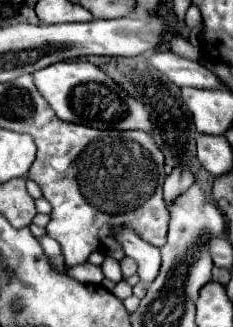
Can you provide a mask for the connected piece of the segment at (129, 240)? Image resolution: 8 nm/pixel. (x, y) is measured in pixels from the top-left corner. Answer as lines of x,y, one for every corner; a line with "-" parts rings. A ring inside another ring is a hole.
117,226
113,228
113,238
123,246
125,256
133,258
137,262
137,274
145,282
153,282
159,266
161,266
161,254
159,248
145,242
133,228
129,226

